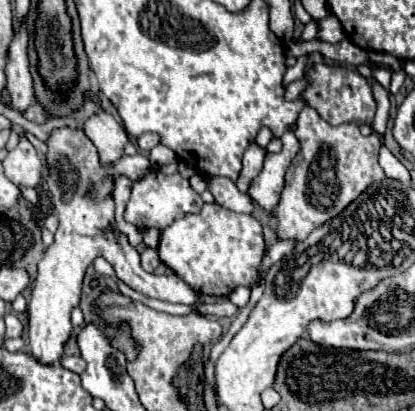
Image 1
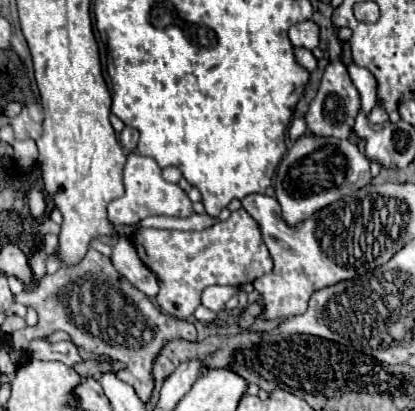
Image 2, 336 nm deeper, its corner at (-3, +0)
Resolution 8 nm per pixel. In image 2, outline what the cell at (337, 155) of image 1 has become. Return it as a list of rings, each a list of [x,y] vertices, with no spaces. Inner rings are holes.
[[[329,62],[323,72],[323,80],[317,90],[317,96],[313,98],[309,112],[305,114],[307,130],[311,136],[349,138],[353,124],[355,124],[355,118],[359,114],[359,108],[361,108],[361,96],[347,74],[347,66],[343,62]]]

